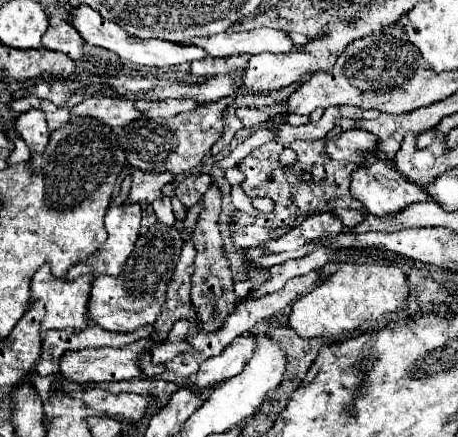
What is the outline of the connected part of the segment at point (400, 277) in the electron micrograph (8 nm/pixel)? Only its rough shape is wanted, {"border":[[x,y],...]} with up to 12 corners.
{"border":[[348,262],[294,302],[300,338],[340,340],[408,306],[398,266]]}

